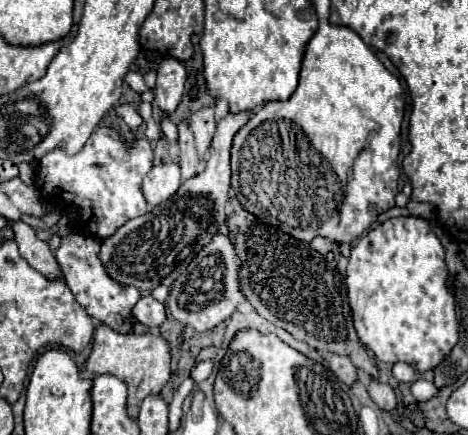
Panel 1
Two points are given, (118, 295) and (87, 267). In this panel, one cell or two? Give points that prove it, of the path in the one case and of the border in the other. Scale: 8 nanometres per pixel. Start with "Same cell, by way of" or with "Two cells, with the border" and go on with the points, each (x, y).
Same cell, by way of (117, 300), (108, 303), (104, 293)

